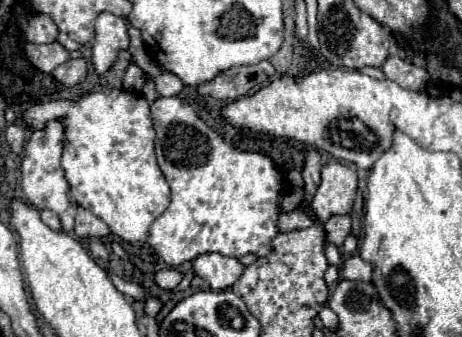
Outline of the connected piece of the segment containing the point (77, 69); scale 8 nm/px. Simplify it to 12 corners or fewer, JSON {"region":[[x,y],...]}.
{"region":[[70,59],[52,71],[66,87],[82,83],[88,75],[84,59]]}

